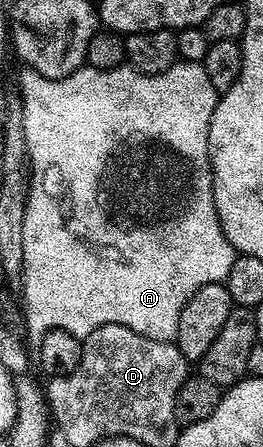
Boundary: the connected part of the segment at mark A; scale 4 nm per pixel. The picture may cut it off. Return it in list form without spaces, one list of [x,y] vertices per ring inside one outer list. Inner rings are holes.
[[[178,61],[169,71],[165,71],[162,75],[141,75],[134,73],[131,66],[128,65],[115,67],[114,70],[107,73],[102,73],[98,69],[85,65],[64,79],[47,79],[31,69],[25,70],[23,73],[25,74],[24,91],[22,90],[25,141],[28,146],[28,154],[32,165],[31,178],[35,182],[36,179],[40,182],[40,187],[33,186],[29,190],[28,204],[26,205],[26,223],[22,225],[22,253],[24,254],[24,278],[22,280],[24,295],[22,294],[22,306],[24,309],[24,320],[28,326],[26,332],[27,342],[32,345],[39,345],[44,334],[54,329],[62,329],[66,333],[74,333],[74,337],[83,340],[90,333],[94,333],[94,329],[98,329],[102,325],[126,325],[126,329],[134,329],[134,333],[142,333],[154,341],[162,341],[163,343],[173,342],[178,333],[178,317],[182,313],[186,301],[202,285],[224,283],[230,273],[230,265],[234,265],[238,254],[230,245],[226,233],[222,231],[222,225],[218,221],[218,213],[214,205],[214,181],[212,180],[212,162],[210,161],[210,117],[214,117],[218,92],[214,89],[214,85],[210,85],[210,77],[206,77],[206,69],[199,63]]]

